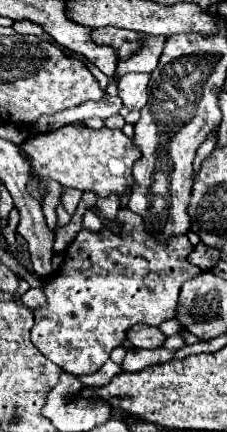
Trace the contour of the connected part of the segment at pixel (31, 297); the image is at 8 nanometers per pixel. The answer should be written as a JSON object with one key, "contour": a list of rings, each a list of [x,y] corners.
{"contour":[[[29,288],[23,296],[21,296],[23,304],[31,310],[37,310],[39,306],[45,306],[47,304],[47,298],[43,294],[43,288]]]}

